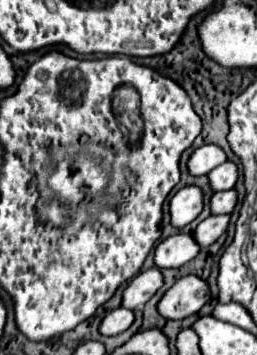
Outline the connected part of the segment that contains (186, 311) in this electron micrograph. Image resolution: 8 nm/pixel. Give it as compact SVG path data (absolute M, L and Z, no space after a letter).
M184 276L162 296L158 302L158 312L168 320L182 320L196 314L208 300L208 282L198 276Z

